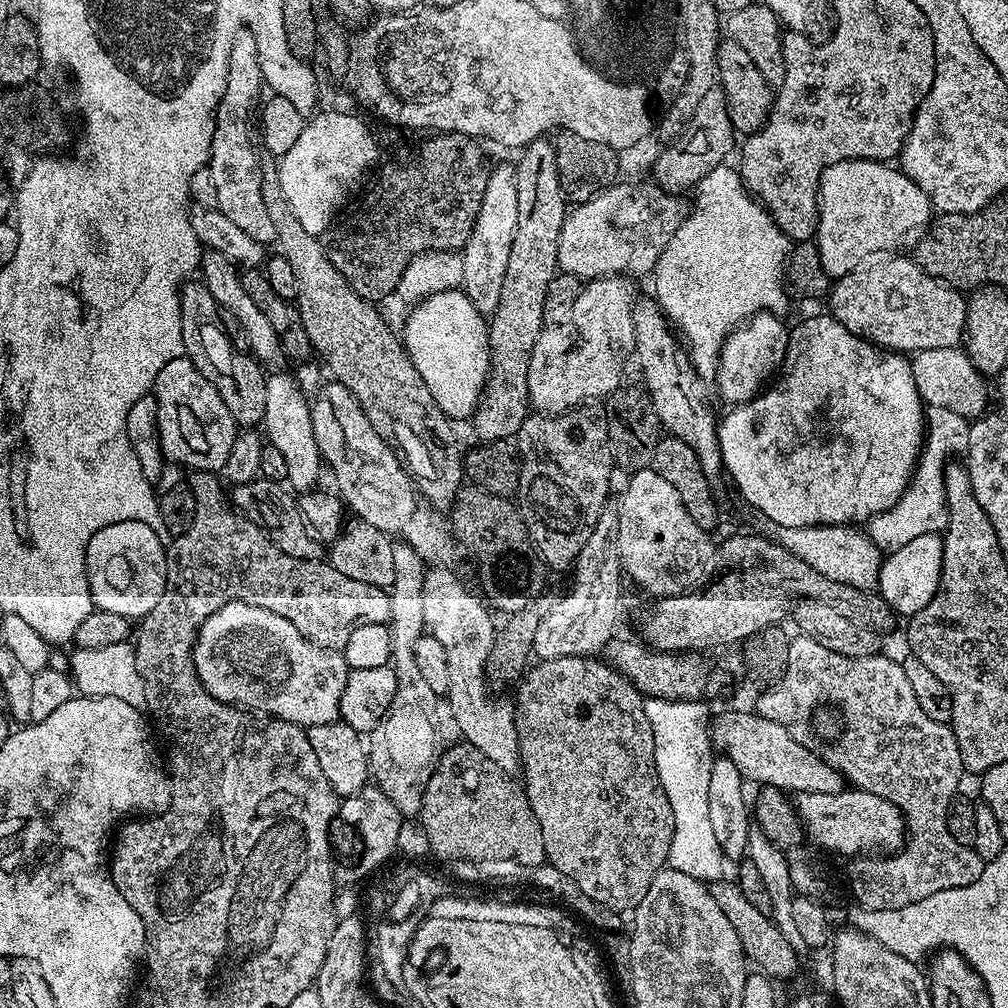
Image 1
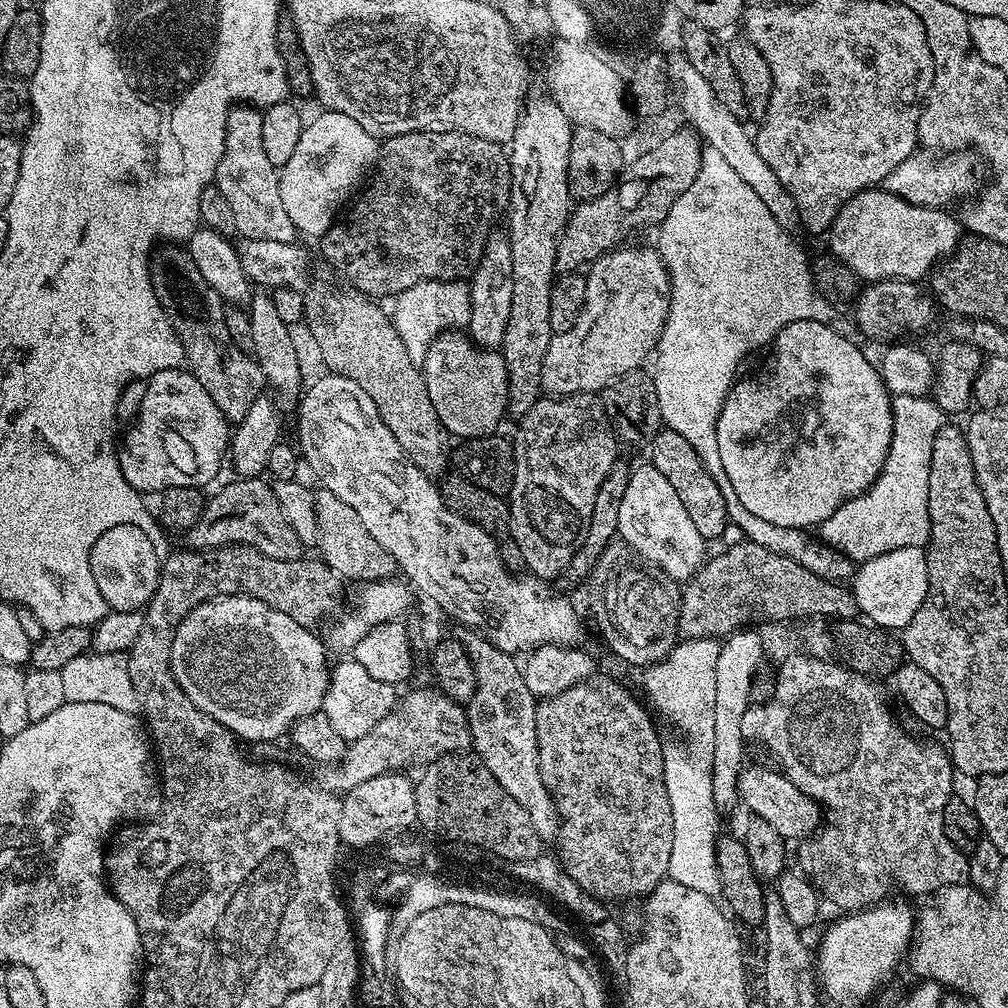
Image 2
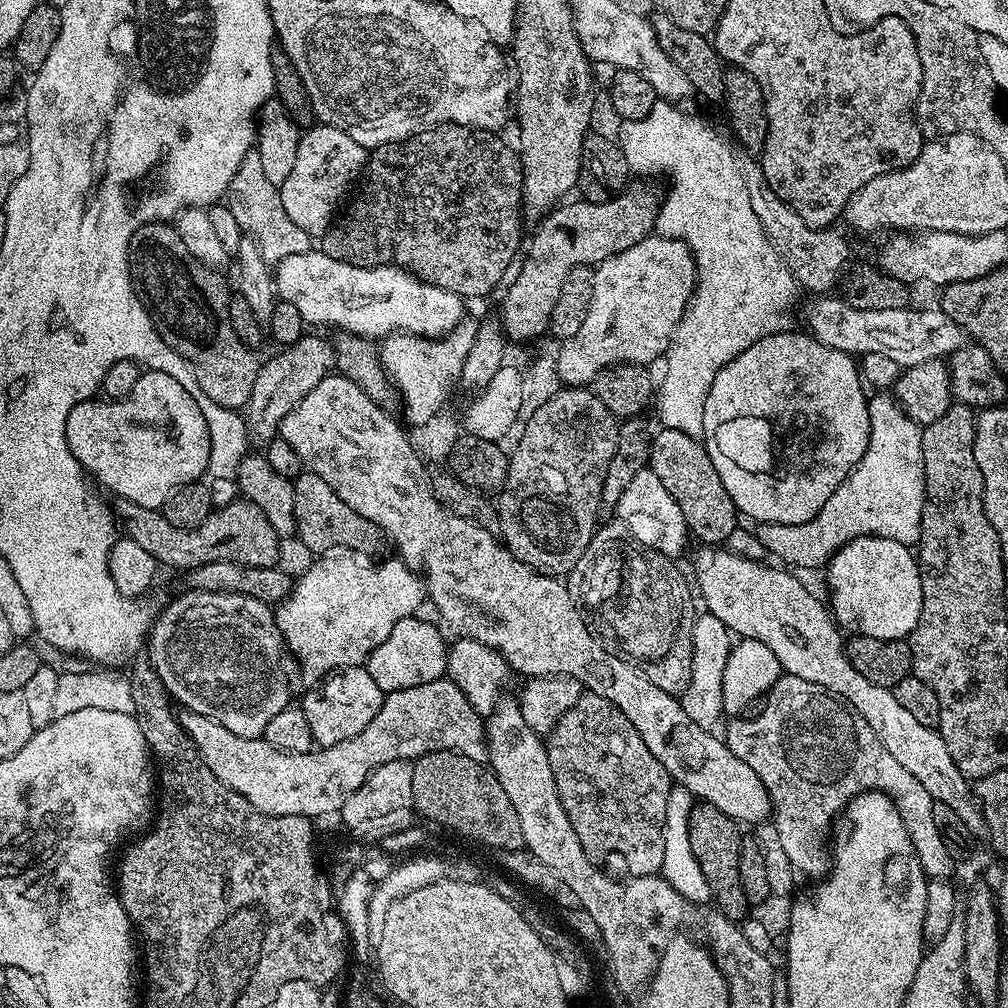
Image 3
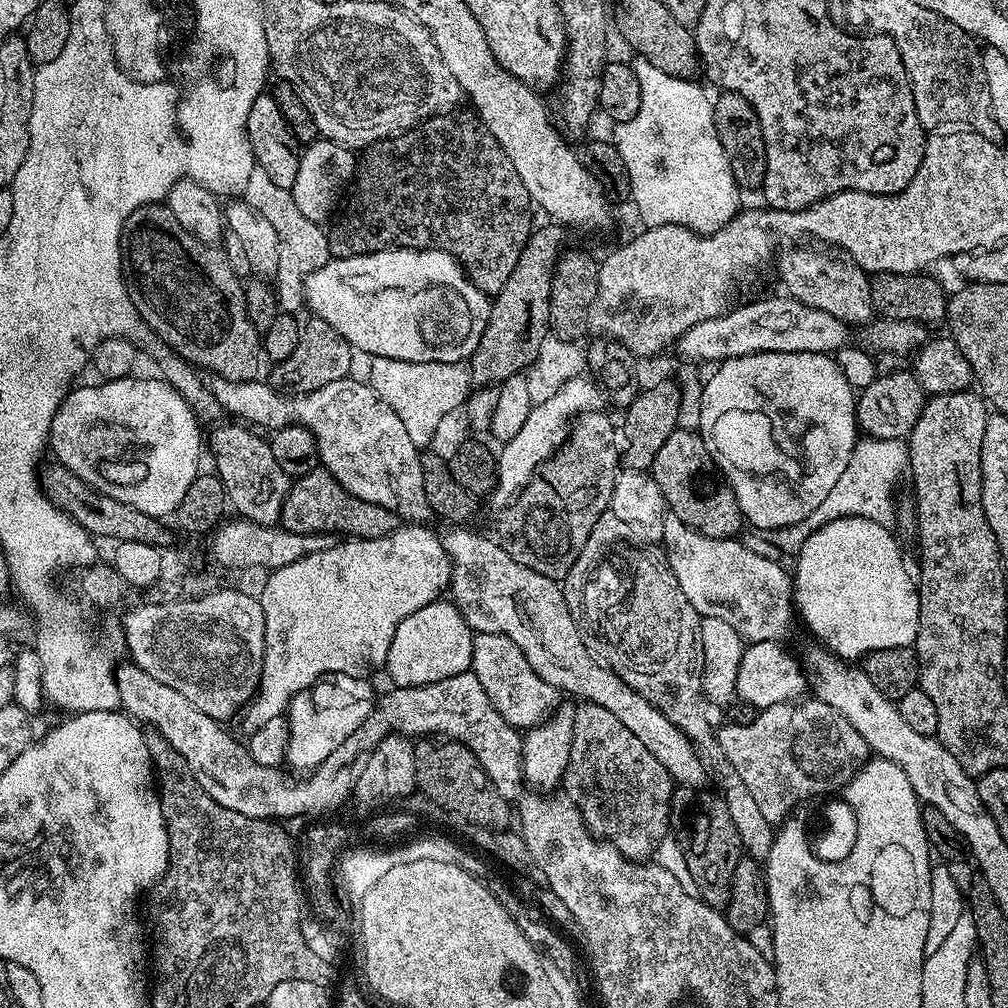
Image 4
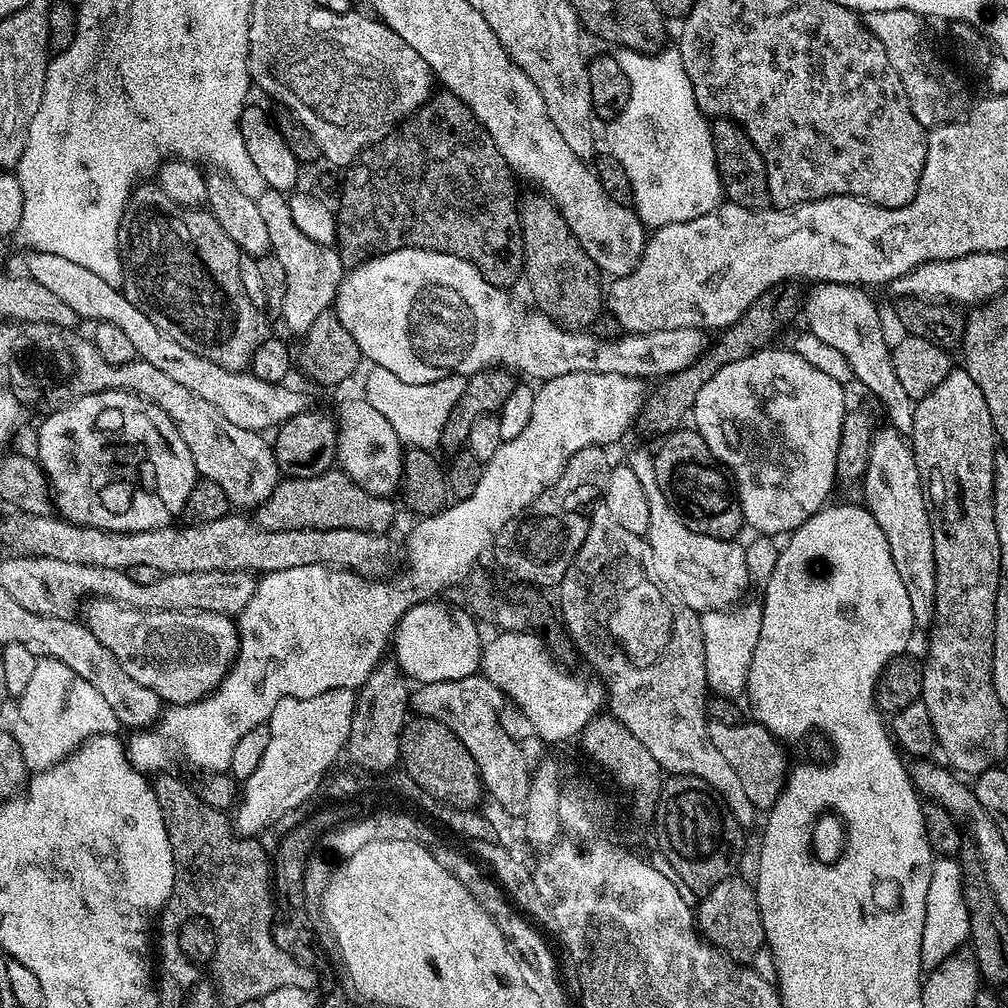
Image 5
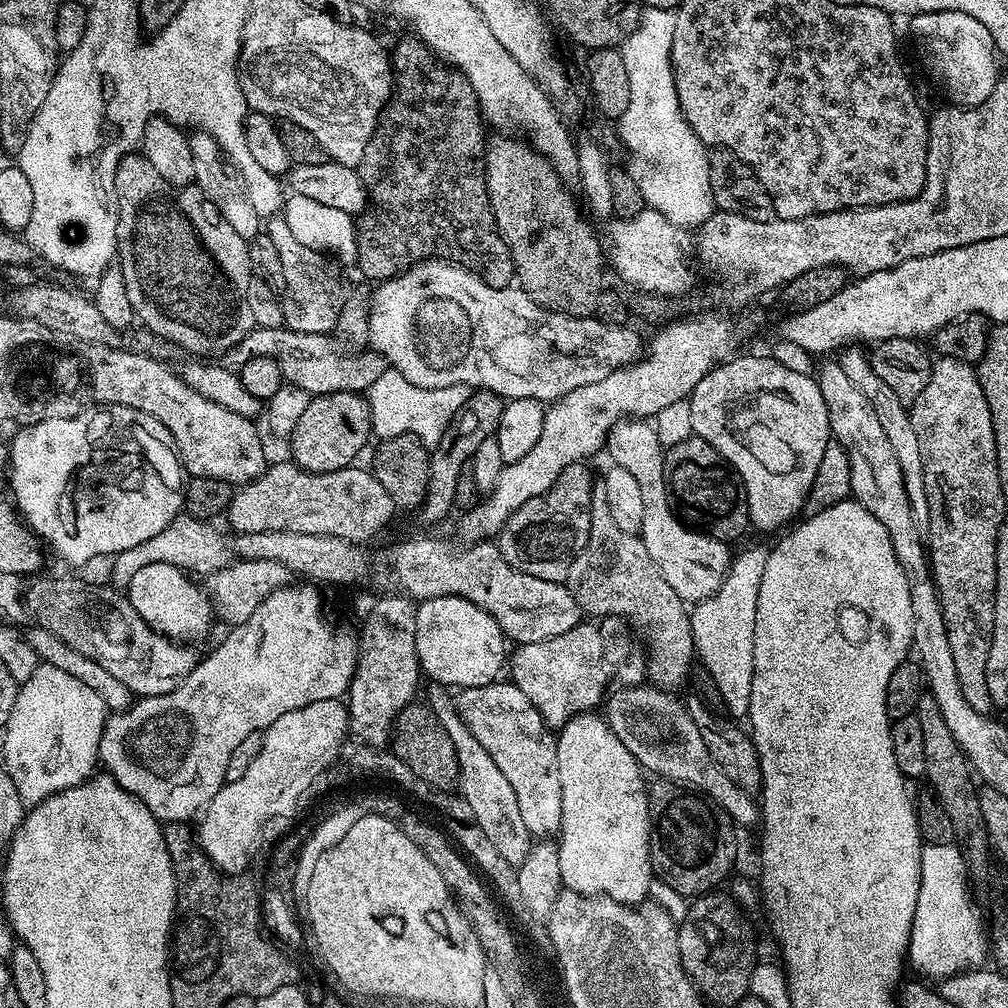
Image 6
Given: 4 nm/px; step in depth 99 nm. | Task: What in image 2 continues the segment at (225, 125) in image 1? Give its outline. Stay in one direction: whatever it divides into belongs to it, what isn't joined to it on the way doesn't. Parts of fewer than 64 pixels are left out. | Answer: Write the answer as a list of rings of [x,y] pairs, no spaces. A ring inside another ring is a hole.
[[[236,106],[226,118],[226,142],[214,186],[222,190],[230,210],[234,213],[234,226],[243,239],[266,238],[270,242],[297,243],[298,233],[286,206],[282,206],[280,193],[280,174],[278,169],[266,158],[262,146],[263,111],[255,106]]]

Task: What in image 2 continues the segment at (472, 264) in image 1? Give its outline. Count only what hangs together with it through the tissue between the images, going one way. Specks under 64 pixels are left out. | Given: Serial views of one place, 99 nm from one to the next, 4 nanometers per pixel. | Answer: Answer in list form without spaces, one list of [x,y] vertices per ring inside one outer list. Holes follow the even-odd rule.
[[[489,235],[484,243],[480,260],[471,269],[469,283],[470,318],[466,327],[467,335],[477,348],[499,349],[506,334],[506,322],[510,316],[512,297],[512,255],[507,235]]]

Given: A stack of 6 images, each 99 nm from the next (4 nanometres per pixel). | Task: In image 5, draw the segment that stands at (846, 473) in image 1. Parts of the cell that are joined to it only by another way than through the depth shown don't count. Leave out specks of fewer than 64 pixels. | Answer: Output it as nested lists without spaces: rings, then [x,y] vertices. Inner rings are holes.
[[[775,347],[762,348],[759,352],[750,354],[746,358],[722,366],[722,370],[718,370],[718,374],[714,374],[714,378],[710,378],[710,382],[706,382],[706,386],[702,386],[702,390],[698,390],[698,398],[690,409],[690,416],[691,419],[696,419],[694,427],[696,431],[702,434],[706,446],[710,446],[714,458],[720,461],[721,465],[730,473],[731,479],[734,481],[736,495],[740,498],[745,525],[749,529],[752,527],[753,533],[780,538],[785,534],[792,533],[798,526],[802,526],[802,522],[806,522],[814,514],[818,514],[821,508],[829,503],[830,497],[828,495],[832,492],[832,486],[837,485],[836,467],[838,466],[842,426],[846,415],[846,407],[844,408],[846,388],[845,385],[834,382],[834,378],[822,374],[822,370],[810,366],[810,362],[806,362],[806,358],[802,358],[797,352],[793,352],[791,347]]]

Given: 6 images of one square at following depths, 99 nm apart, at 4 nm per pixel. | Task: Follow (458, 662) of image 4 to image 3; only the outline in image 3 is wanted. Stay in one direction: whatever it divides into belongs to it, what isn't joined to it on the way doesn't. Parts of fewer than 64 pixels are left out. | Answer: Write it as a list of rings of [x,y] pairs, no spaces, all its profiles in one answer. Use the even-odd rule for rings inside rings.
[[[419,615],[407,616],[390,630],[382,646],[371,652],[366,661],[370,678],[378,682],[384,693],[410,690],[419,684],[439,680],[448,671],[448,644],[444,636],[432,624],[420,620]]]

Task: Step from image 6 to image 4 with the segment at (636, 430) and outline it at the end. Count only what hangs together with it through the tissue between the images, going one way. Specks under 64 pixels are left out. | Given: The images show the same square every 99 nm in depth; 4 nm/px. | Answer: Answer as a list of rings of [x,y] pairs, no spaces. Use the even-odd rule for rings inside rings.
[[[671,514],[664,517],[662,551],[669,570],[674,574],[674,578],[678,578],[678,586],[682,586],[682,594],[690,598],[690,606],[694,606],[701,618],[722,618],[722,622],[734,626],[734,630],[738,630],[738,634],[748,644],[771,640],[787,641],[788,631],[792,628],[792,616],[794,620],[794,580],[789,569],[787,572],[780,560],[754,554],[754,550],[747,548],[740,538],[706,538],[706,534],[698,534],[698,530],[686,526],[686,522]]]

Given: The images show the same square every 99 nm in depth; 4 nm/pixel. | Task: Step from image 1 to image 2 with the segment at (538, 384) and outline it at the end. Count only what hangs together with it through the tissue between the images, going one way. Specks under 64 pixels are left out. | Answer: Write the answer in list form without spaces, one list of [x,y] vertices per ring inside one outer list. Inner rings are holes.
[[[620,246],[615,250],[599,256],[596,260],[591,261],[590,267],[586,272],[586,302],[582,306],[582,310],[578,314],[578,318],[574,322],[574,326],[565,332],[558,332],[553,335],[550,346],[546,346],[544,357],[542,358],[542,370],[540,374],[540,386],[545,393],[553,396],[573,396],[579,392],[591,392],[593,394],[603,393],[606,385],[611,384],[613,380],[618,379],[622,374],[637,371],[641,367],[640,364],[644,359],[651,357],[656,351],[656,343],[660,341],[660,335],[664,329],[664,323],[668,317],[670,310],[670,302],[672,301],[672,287],[670,286],[670,278],[668,271],[664,265],[664,260],[660,256],[659,251],[655,247],[649,248],[628,248],[629,246]]]

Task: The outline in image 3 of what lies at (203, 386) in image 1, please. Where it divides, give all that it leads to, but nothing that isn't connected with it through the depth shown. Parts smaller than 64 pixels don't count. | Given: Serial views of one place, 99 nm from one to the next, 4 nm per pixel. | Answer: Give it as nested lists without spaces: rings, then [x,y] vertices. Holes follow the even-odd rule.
[[[168,370],[141,371],[134,390],[130,390],[130,394],[126,394],[126,398],[122,398],[121,400],[93,398],[83,400],[81,404],[74,406],[74,410],[70,410],[70,418],[66,418],[66,442],[68,443],[68,448],[72,451],[72,456],[78,458],[78,462],[83,466],[84,471],[99,481],[101,485],[104,483],[113,492],[113,497],[121,500],[129,500],[138,506],[146,506],[147,508],[163,509],[164,503],[168,500],[168,495],[175,488],[199,481],[203,477],[200,475],[203,472],[207,473],[210,468],[208,459],[210,458],[210,450],[212,449],[212,436],[208,433],[208,420],[204,416],[201,401],[197,397],[191,396],[186,390],[186,386],[182,386],[182,382],[178,382],[178,378]]]

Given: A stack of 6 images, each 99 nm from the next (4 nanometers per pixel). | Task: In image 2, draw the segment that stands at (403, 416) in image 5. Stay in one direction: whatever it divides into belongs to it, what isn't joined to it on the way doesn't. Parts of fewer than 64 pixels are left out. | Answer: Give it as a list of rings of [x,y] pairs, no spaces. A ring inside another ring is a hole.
[[[463,279],[458,280],[423,280],[408,287],[407,290],[399,293],[393,301],[392,324],[398,331],[398,336],[402,338],[403,345],[406,346],[407,353],[412,360],[421,361],[428,352],[429,346],[437,336],[446,331],[462,330],[467,327],[470,318],[470,298],[469,283]]]

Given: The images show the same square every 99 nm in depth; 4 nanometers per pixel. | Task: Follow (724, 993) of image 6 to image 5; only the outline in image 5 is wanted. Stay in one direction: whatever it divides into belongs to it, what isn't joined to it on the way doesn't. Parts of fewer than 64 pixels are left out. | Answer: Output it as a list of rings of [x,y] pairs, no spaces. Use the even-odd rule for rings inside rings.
[[[740,874],[727,876],[714,890],[699,897],[700,905],[694,908],[696,926],[701,936],[719,948],[733,962],[748,962],[759,948],[765,947],[762,930],[762,914],[758,910],[756,889],[740,877]]]

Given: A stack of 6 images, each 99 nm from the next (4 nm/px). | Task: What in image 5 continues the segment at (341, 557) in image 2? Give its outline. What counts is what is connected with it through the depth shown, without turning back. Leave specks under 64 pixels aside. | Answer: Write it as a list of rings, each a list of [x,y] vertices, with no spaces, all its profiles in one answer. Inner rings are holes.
[[[333,470],[314,478],[284,478],[274,494],[255,509],[254,519],[266,530],[362,530],[387,533],[396,520],[396,508],[387,496],[370,494],[345,472]]]

